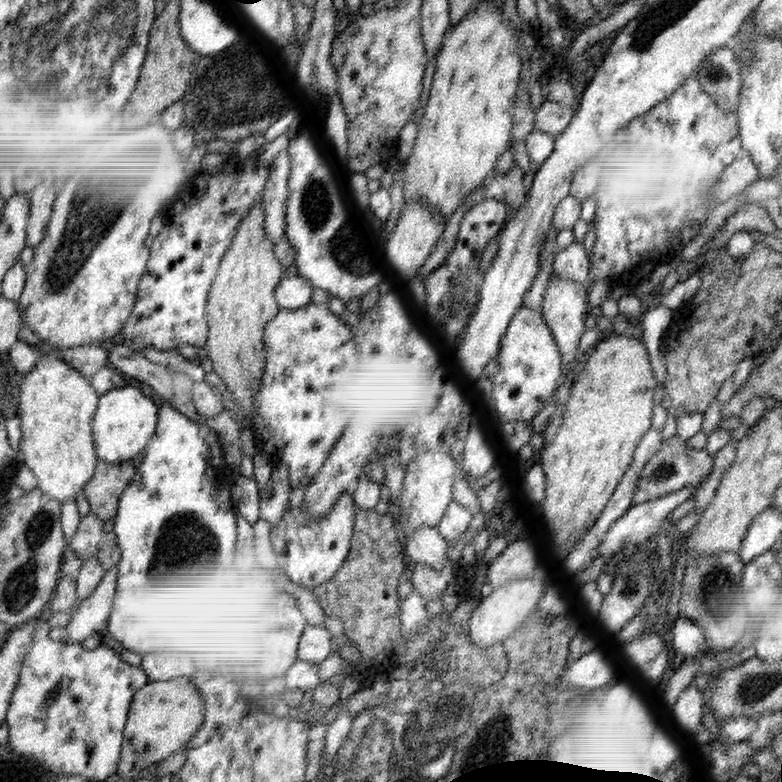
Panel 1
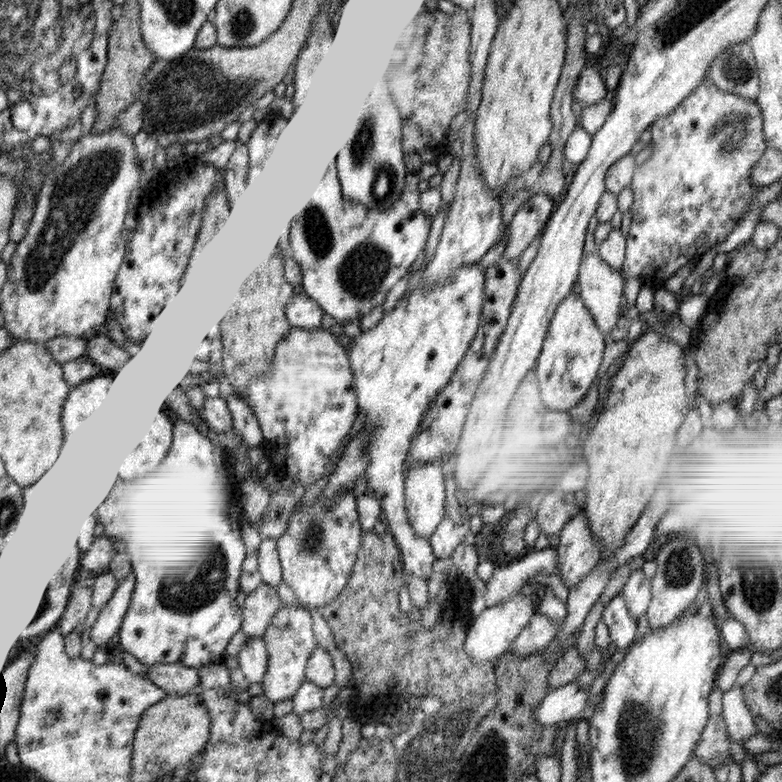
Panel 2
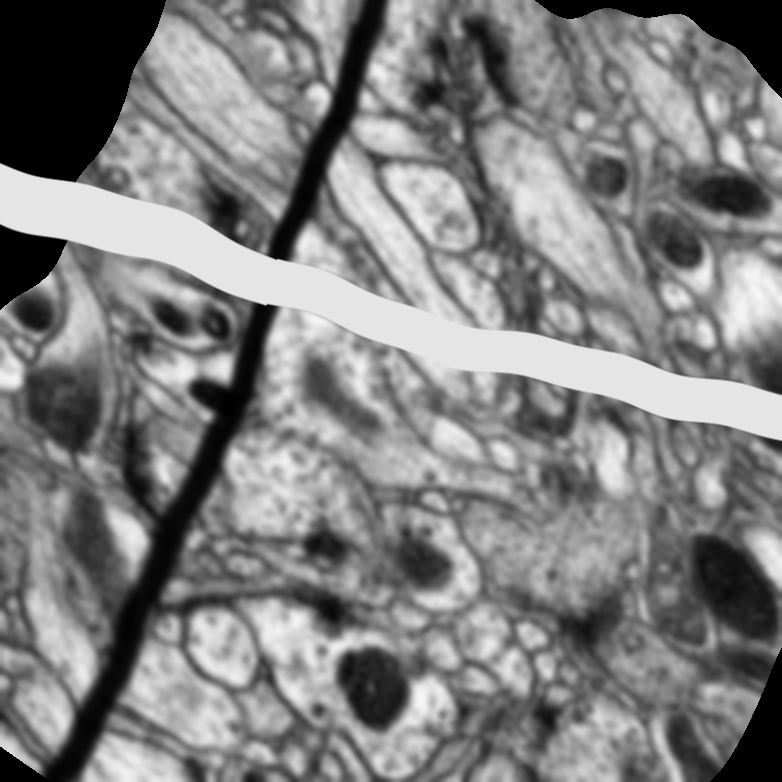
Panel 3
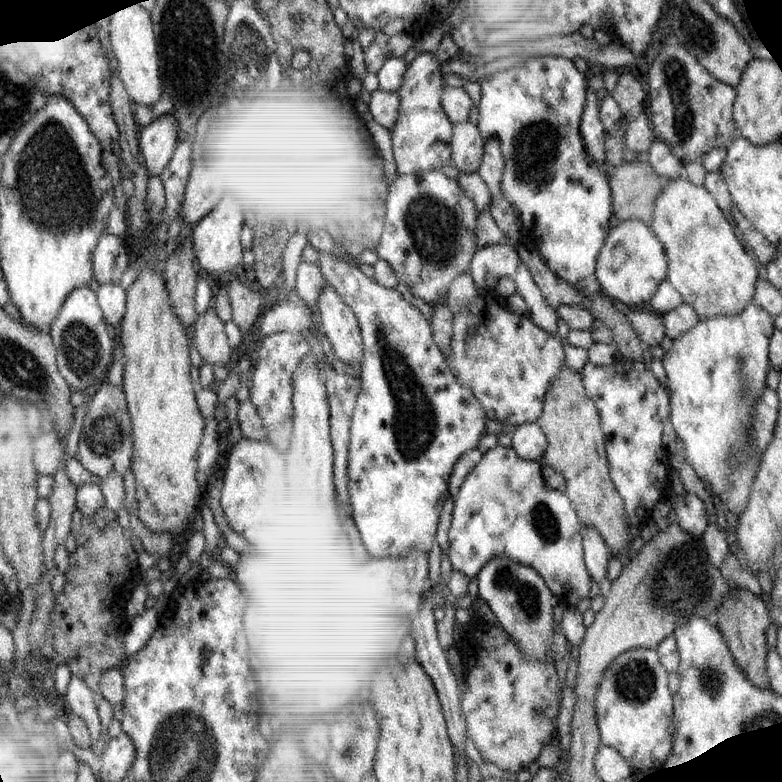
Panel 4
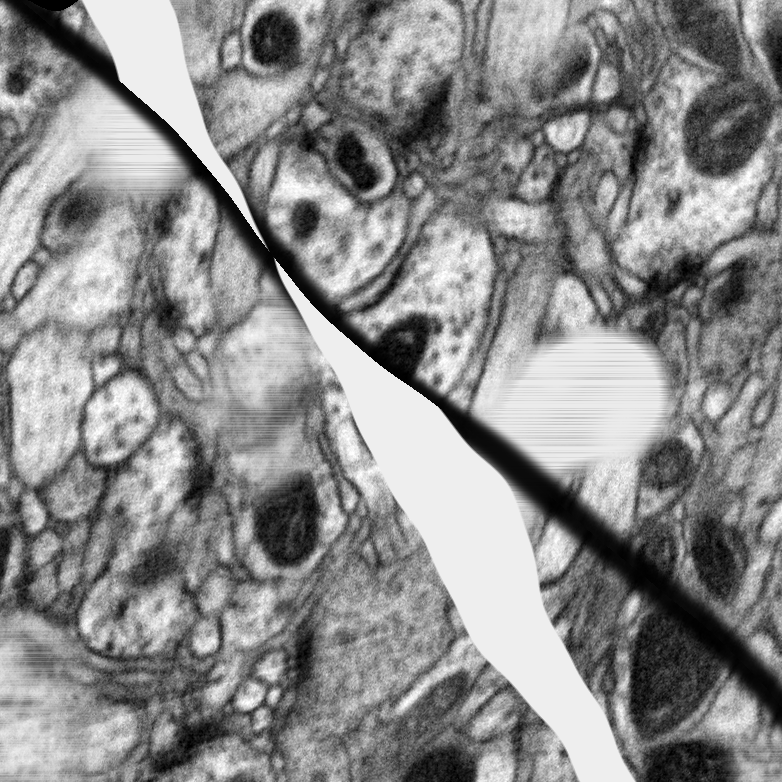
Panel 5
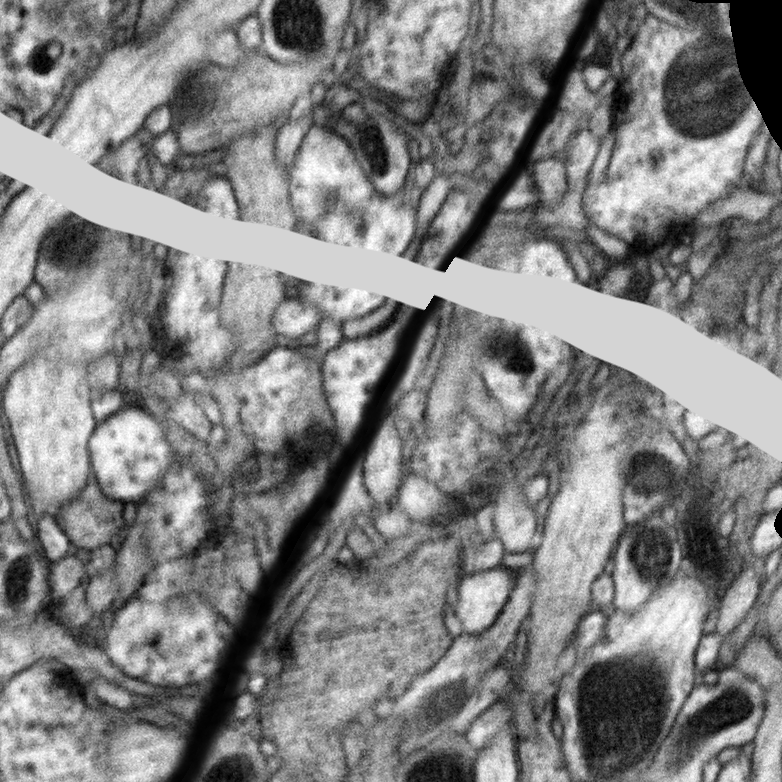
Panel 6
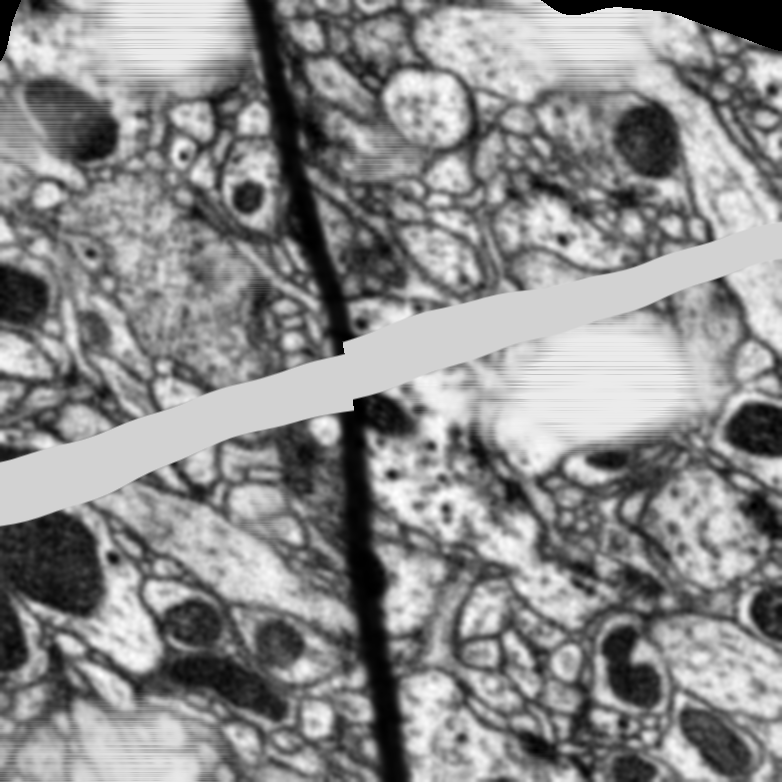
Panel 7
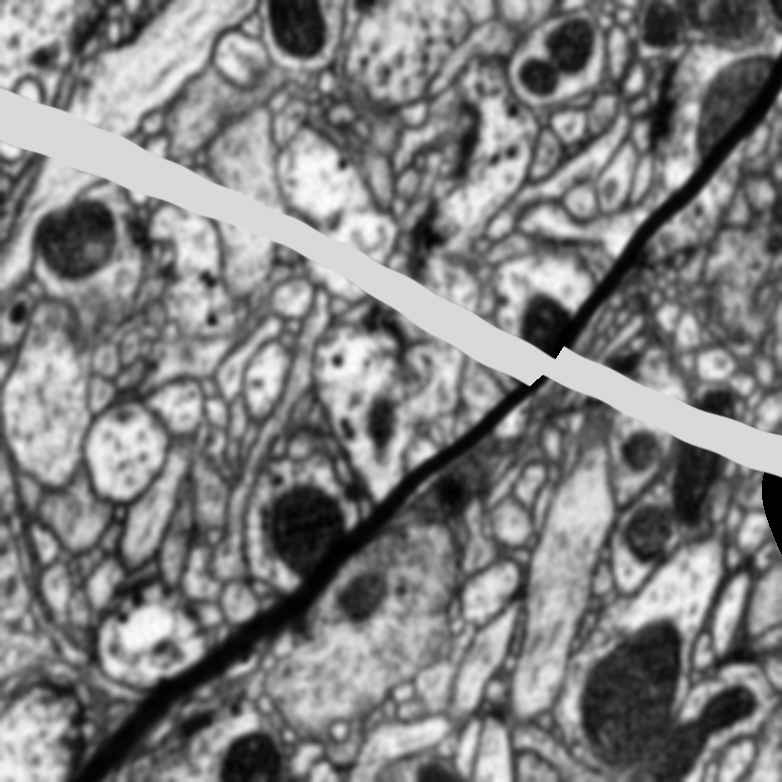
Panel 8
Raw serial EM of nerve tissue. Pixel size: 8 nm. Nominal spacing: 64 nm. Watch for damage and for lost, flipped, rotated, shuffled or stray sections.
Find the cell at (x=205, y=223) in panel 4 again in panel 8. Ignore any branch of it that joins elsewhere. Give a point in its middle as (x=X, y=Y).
(x=482, y=599)

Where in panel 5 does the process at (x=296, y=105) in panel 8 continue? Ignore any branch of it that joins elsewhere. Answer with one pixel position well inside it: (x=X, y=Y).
(x=264, y=165)

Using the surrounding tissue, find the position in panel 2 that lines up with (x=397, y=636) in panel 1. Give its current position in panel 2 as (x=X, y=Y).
(x=397, y=660)

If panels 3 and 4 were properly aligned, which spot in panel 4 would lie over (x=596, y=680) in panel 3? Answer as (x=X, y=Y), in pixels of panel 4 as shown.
(x=354, y=40)

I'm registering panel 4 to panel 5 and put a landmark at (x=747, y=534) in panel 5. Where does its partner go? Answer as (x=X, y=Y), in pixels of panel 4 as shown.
(x=6, y=406)

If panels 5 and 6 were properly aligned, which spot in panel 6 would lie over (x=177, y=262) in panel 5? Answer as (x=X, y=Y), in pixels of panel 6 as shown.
(x=179, y=301)

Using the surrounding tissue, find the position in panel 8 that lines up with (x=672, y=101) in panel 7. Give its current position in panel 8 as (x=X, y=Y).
(x=28, y=231)

